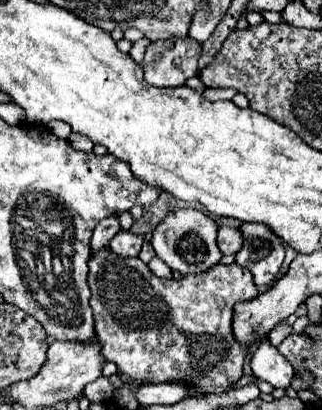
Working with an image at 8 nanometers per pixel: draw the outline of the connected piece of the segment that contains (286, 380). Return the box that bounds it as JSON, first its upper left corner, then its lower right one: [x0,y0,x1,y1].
[252,341,294,387]

